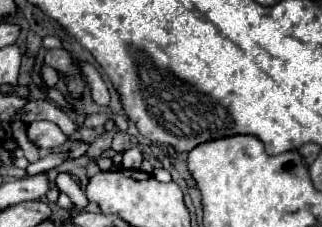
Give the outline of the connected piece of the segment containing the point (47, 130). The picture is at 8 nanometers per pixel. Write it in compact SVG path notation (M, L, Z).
M35 121L27 127L27 137L43 149L57 149L61 145L67 143L67 135L65 135L57 125L50 121Z

